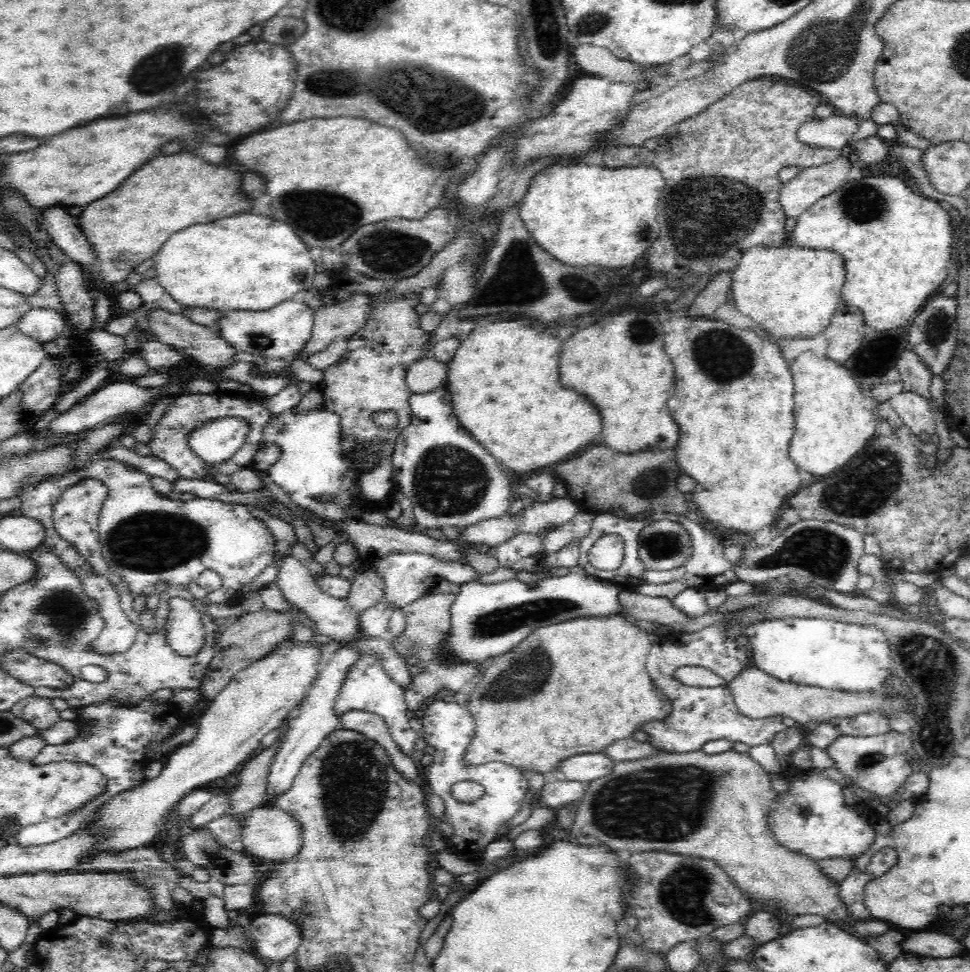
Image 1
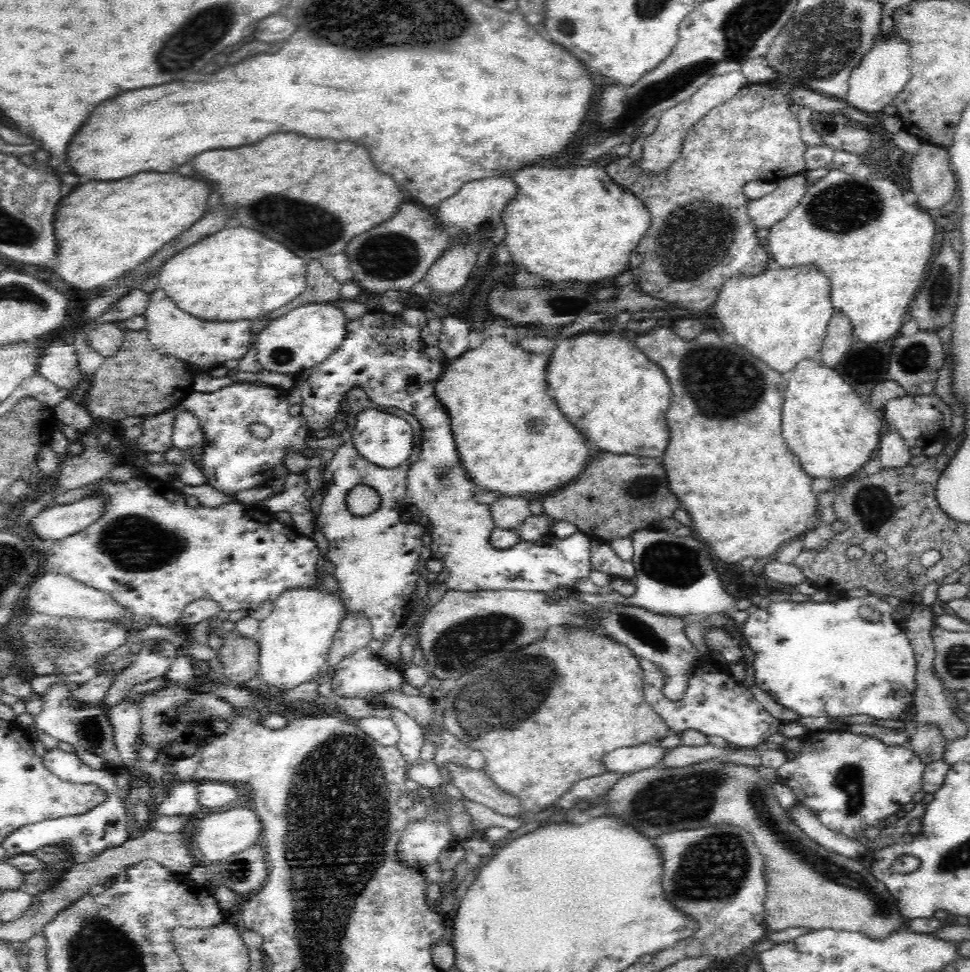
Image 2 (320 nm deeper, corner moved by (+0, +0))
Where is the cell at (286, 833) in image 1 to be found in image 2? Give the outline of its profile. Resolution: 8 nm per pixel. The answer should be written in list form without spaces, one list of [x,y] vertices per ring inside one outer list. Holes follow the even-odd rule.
[[[231,808],[218,813],[210,813],[206,817],[191,824],[191,843],[199,851],[199,856],[210,862],[210,866],[218,864],[228,856],[246,850],[256,840],[262,839],[262,823],[255,811],[248,808]]]

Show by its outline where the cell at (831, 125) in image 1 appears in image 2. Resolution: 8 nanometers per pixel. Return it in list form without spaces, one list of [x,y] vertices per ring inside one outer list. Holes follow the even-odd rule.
[[[896,23],[892,31],[883,34],[880,30],[874,38],[872,48],[862,56],[860,64],[852,68],[848,76],[848,92],[844,98],[851,106],[866,113],[880,112],[884,106],[891,104],[913,75],[910,69],[911,44]]]

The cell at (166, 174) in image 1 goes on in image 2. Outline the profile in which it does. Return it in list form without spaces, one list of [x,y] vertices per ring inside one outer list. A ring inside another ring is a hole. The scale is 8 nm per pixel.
[[[162,172],[80,184],[62,198],[54,214],[54,234],[58,238],[54,272],[82,290],[115,283],[126,270],[144,264],[166,242],[198,222],[204,216],[210,192],[210,184],[202,180]]]

